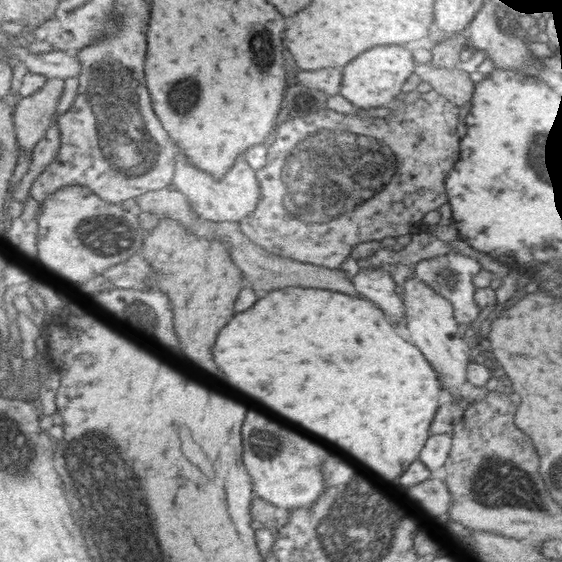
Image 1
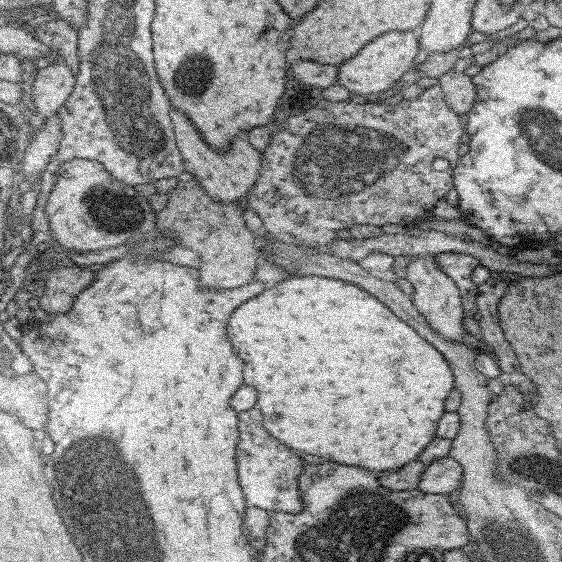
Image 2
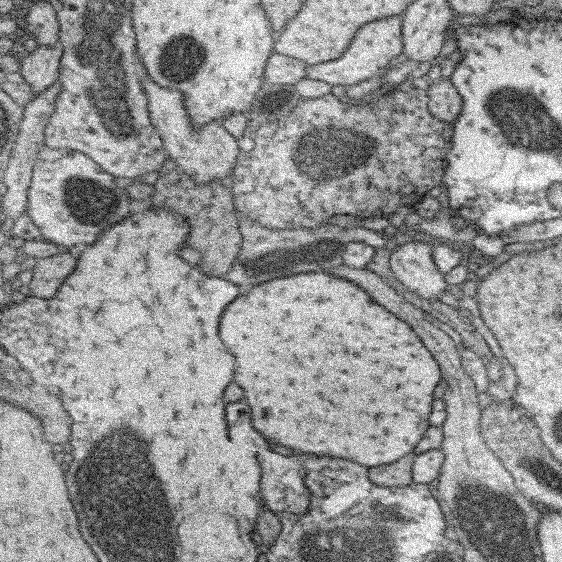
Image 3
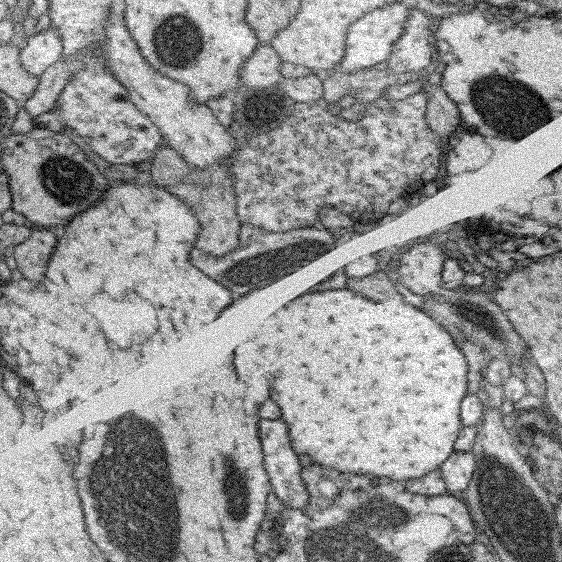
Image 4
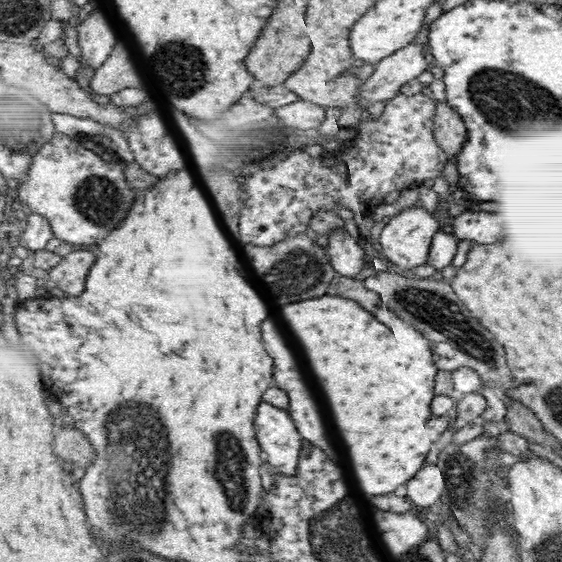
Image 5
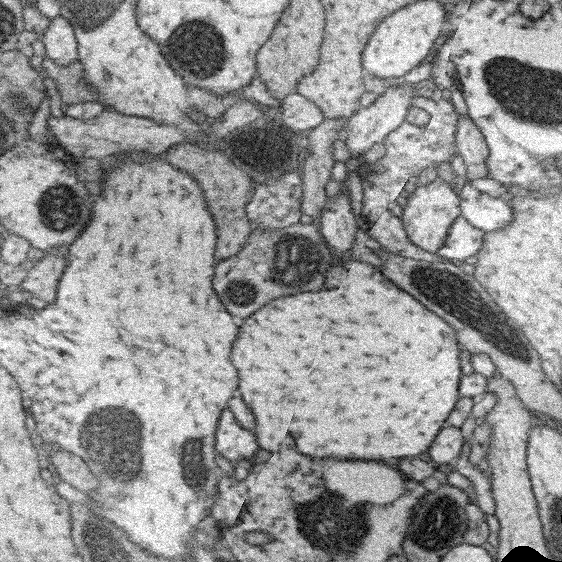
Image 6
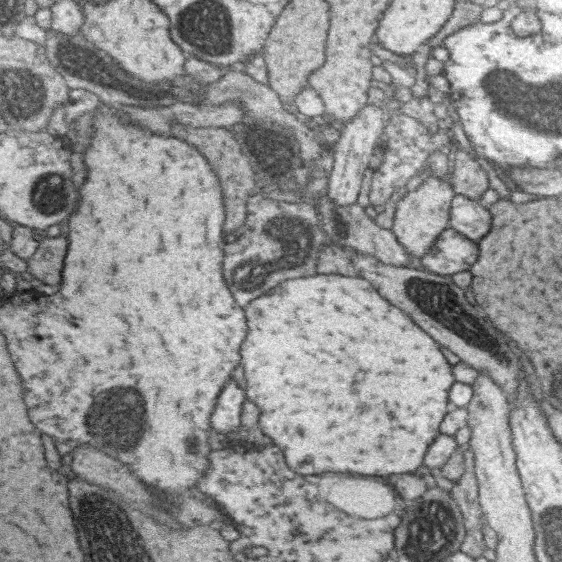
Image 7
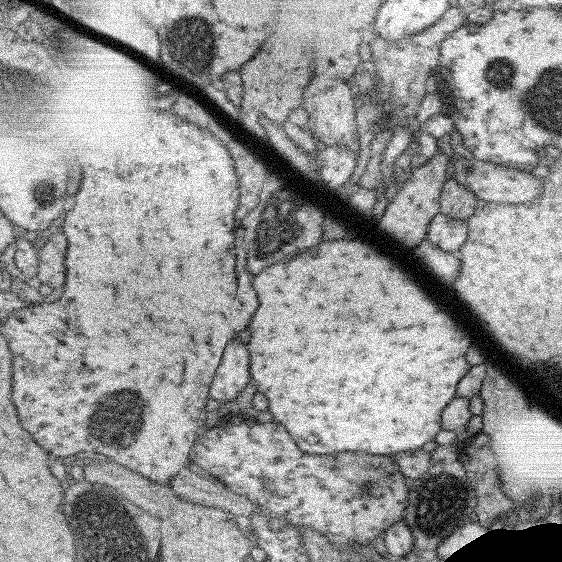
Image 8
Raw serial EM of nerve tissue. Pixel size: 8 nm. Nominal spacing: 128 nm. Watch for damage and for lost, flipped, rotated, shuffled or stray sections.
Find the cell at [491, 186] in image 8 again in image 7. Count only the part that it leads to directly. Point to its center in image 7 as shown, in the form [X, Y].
[545, 182]

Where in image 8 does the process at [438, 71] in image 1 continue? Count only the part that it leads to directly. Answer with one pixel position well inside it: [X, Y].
[457, 201]

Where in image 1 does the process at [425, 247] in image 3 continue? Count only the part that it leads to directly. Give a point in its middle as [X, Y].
[430, 317]

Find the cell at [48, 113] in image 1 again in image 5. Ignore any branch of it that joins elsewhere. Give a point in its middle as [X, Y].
[99, 35]

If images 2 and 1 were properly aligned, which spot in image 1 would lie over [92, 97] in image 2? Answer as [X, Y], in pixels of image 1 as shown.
[83, 110]

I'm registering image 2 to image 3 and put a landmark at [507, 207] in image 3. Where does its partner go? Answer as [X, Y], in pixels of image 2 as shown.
[521, 212]

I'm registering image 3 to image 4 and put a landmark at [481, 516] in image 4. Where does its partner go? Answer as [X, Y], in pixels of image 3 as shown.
[450, 506]

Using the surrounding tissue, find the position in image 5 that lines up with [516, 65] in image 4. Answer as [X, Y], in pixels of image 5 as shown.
[524, 65]

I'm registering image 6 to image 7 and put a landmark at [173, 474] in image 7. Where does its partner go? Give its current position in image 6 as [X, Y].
[167, 488]

